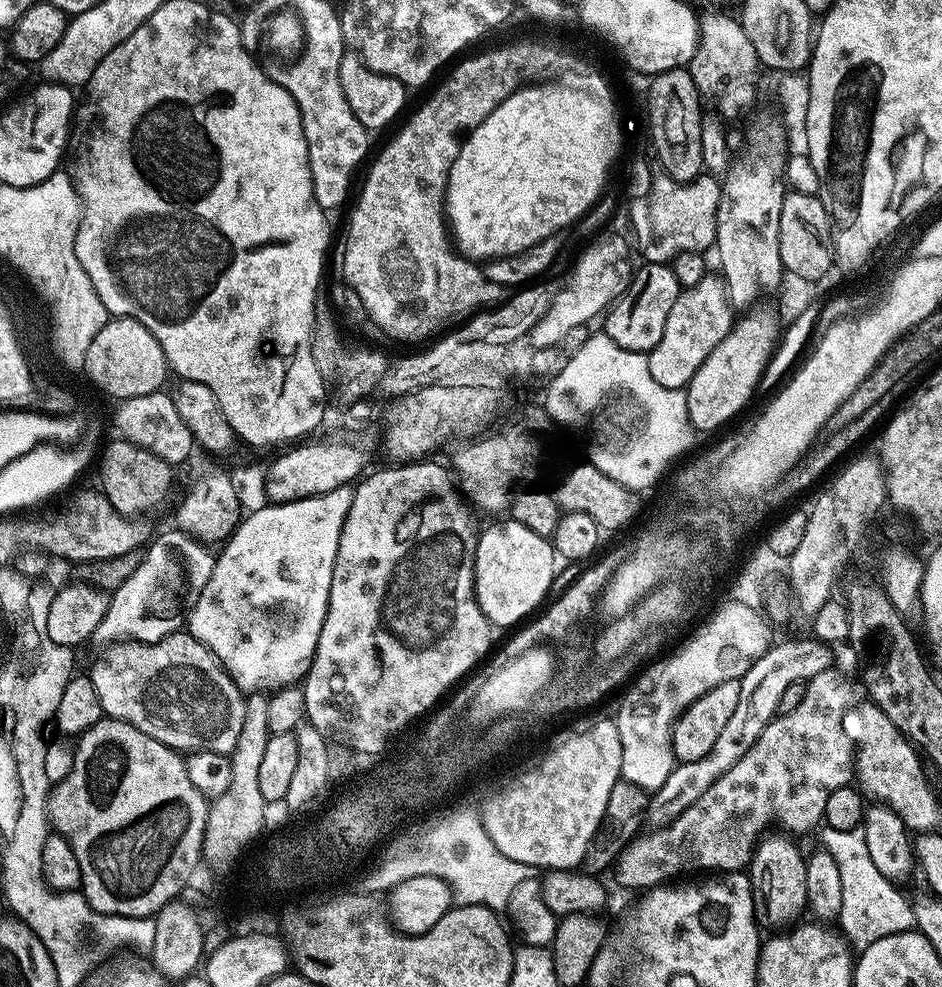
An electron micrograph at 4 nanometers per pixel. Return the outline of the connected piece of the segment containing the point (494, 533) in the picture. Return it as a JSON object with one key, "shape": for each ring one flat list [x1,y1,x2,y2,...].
{"shape":[[511,518,500,520,479,533,476,542,476,601,486,618,497,629,524,620,544,600,556,576,558,557,549,537,539,536]]}

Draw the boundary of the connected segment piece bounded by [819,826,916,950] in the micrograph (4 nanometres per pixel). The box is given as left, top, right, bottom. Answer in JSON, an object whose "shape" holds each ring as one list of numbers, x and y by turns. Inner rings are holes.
{"shape":[[824,826,819,832,820,840,824,843,821,844,823,851,828,852,834,862,838,862,838,874,842,874,842,910,838,925,843,939,853,949,863,950,887,935,913,931,916,923,913,905,908,905,907,898,896,889,899,887,893,881,882,878,878,866,874,866,870,850,866,850,863,827,847,832]]}

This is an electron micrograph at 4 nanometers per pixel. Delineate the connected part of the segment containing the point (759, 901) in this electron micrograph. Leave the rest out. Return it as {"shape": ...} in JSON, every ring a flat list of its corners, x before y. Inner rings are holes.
{"shape":[[784,834,772,835,765,835,757,843,756,851,752,853,750,865,752,901,756,907,756,919,765,929,768,927,776,928,772,930,784,930,795,925,801,919,799,916,805,915,808,906,806,856,805,853,802,854,796,849,796,844,792,841,795,839]]}

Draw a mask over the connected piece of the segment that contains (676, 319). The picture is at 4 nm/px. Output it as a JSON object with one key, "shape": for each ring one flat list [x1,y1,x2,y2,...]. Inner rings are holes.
{"shape":[[706,274,694,286,683,289,666,317,666,330,662,330,658,346,647,353,654,382,667,388,687,389,698,366,706,362,710,350,714,350,714,346,718,346,718,342,722,342,722,338,732,329,732,308,734,304,728,298,728,286,719,275]]}

